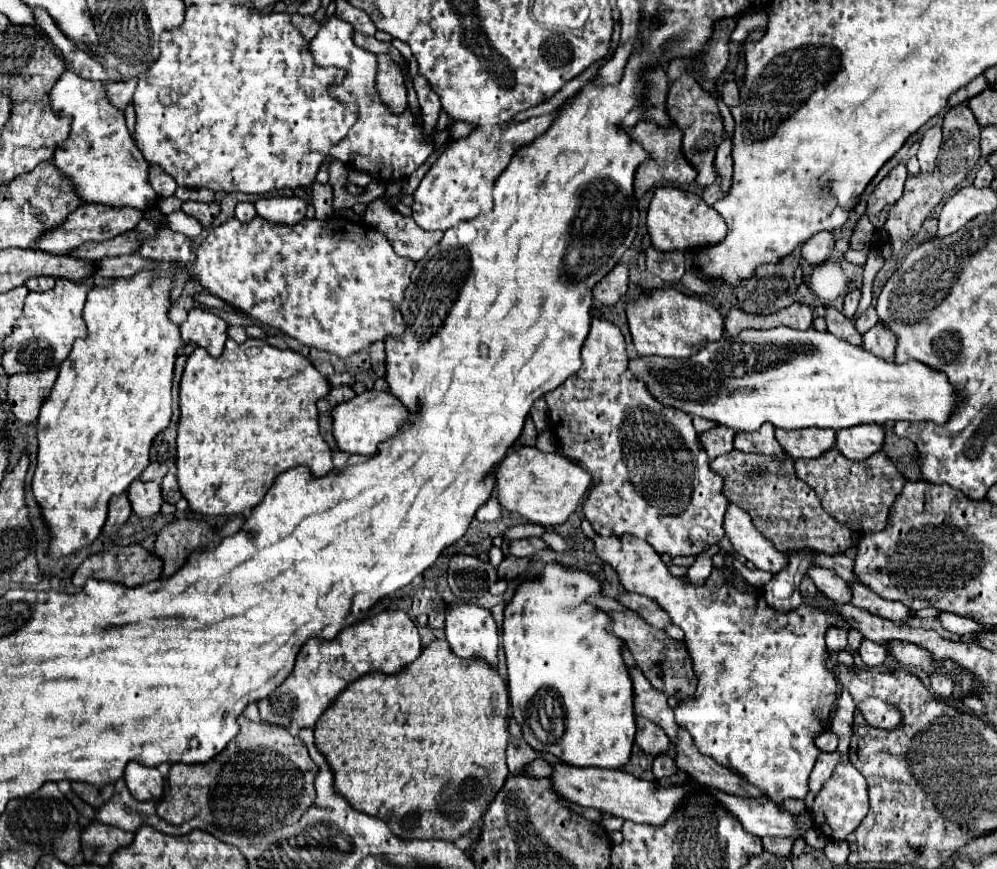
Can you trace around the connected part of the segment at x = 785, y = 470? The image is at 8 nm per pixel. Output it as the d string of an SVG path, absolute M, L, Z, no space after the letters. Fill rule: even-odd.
M733 449L729 455L713 459L711 471L723 477L729 501L751 515L753 525L777 547L777 551L815 549L829 555L851 553L853 531L825 513L815 491L795 475L793 463L793 457L787 453L783 457L769 457Z

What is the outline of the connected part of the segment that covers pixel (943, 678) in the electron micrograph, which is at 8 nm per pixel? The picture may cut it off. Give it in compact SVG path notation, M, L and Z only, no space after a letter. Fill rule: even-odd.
M931 675L931 689L939 697L951 697L953 693L953 679L947 675Z

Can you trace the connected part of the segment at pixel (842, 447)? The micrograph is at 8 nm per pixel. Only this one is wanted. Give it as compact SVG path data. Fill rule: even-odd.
M861 425L861 427L849 427L849 431L837 431L835 447L847 459L863 461L869 455L881 451L883 427L881 425Z

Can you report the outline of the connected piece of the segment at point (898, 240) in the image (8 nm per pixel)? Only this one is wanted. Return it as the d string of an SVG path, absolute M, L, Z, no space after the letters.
M957 105L951 107L949 113L945 115L943 121L943 145L937 157L937 171L933 173L917 173L917 175L909 175L905 181L905 193L903 197L891 207L889 217L883 225L883 231L887 233L887 237L879 237L877 245L881 245L883 241L891 243L891 253L893 257L899 255L901 245L905 241L909 241L915 233L919 233L923 221L929 217L929 213L941 203L945 201L969 175L969 171L975 167L975 163L981 157L981 149L979 149L979 133L981 127L977 123L977 119L973 117L971 109L967 105Z

